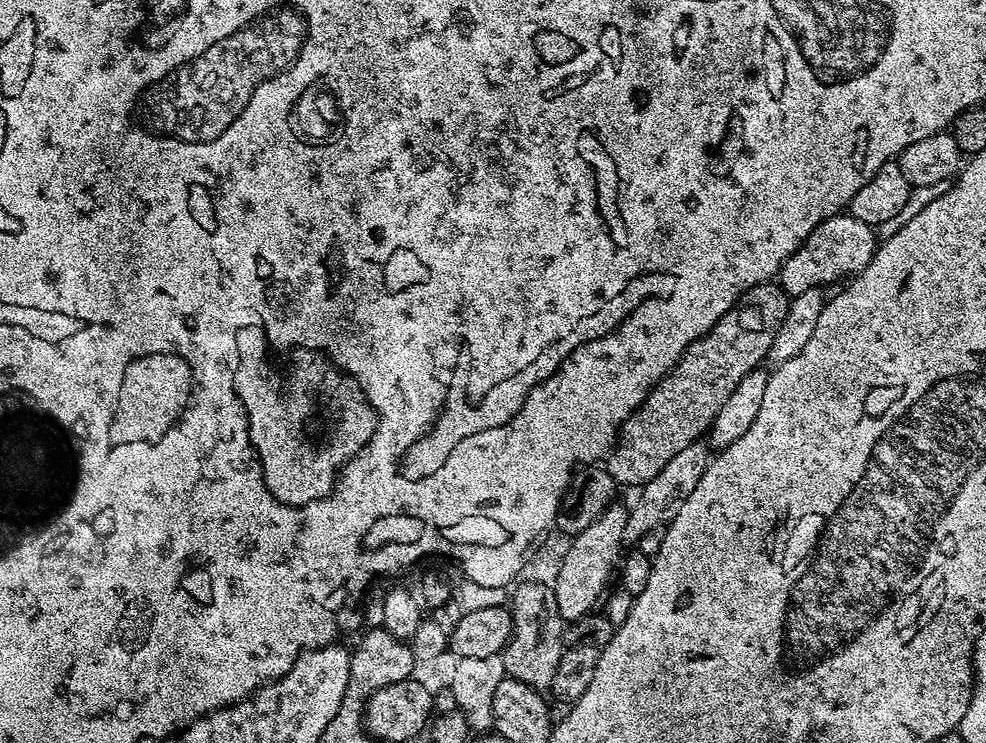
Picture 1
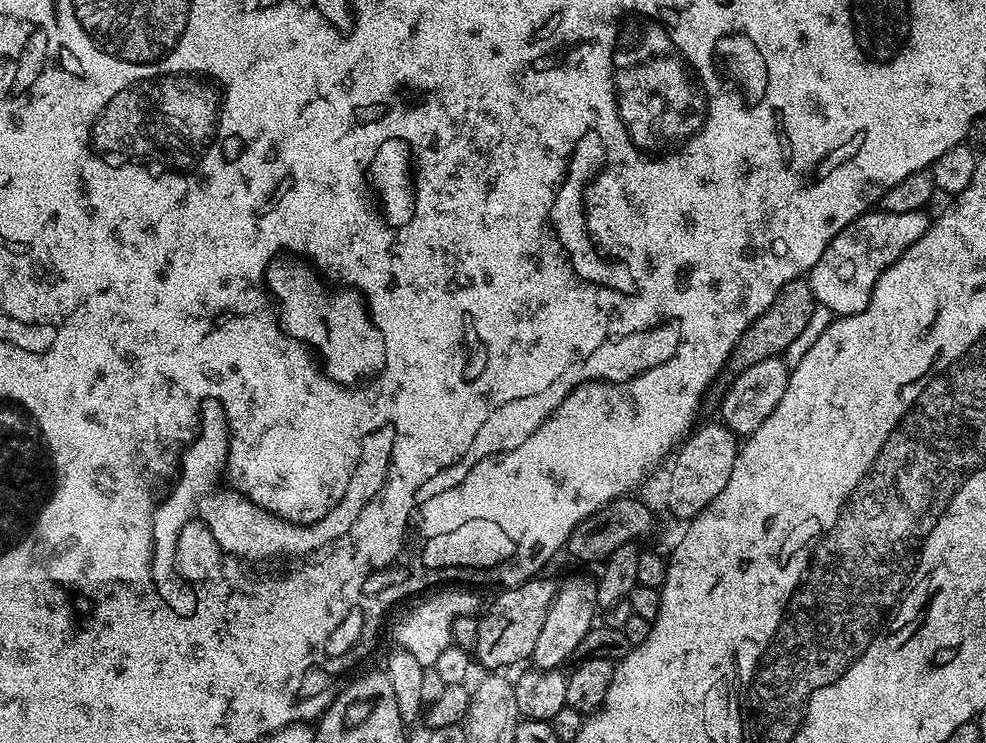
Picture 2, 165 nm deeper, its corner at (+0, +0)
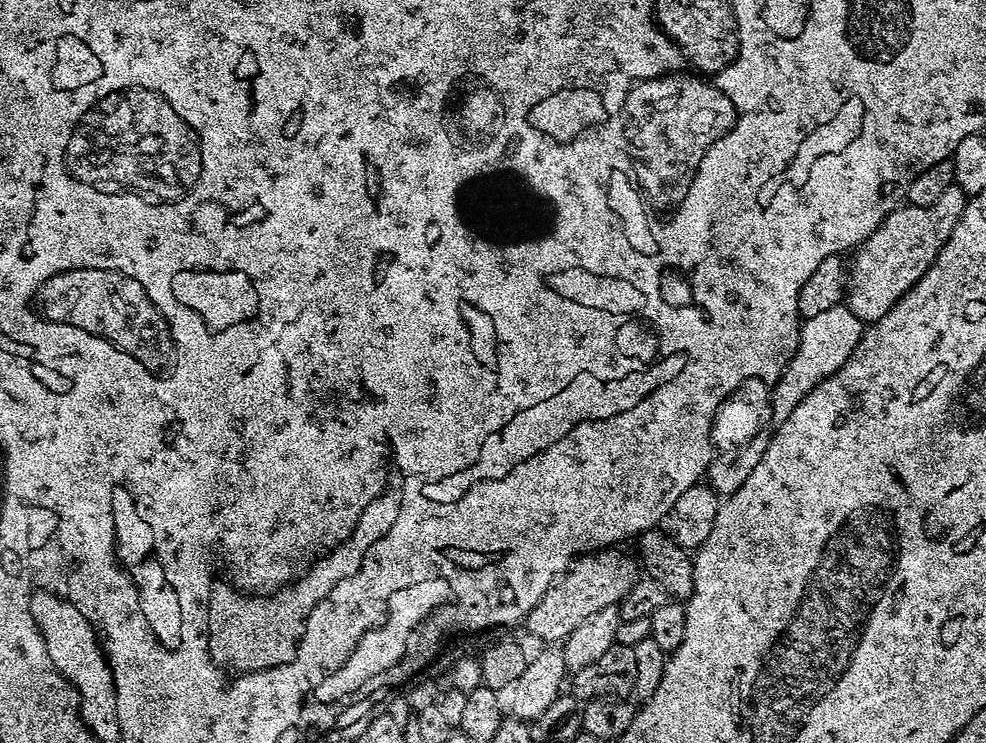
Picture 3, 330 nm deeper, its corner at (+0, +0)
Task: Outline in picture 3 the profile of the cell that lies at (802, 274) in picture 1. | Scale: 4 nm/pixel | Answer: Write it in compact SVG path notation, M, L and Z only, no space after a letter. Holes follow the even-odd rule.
M956 183L942 193L942 198L930 206L897 206L877 226L874 234L858 245L851 253L850 271L846 276L846 303L854 316L865 326L878 322L930 270L934 258L946 246L962 210L966 210L969 197Z

